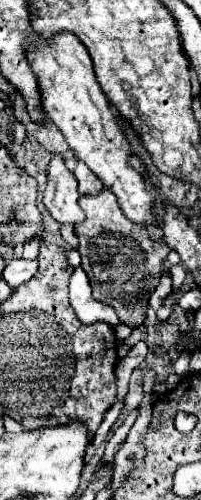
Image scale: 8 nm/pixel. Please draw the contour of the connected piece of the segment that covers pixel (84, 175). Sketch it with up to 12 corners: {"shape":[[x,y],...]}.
{"shape":[[79,162],[75,178],[81,194],[99,194],[103,184]]}

